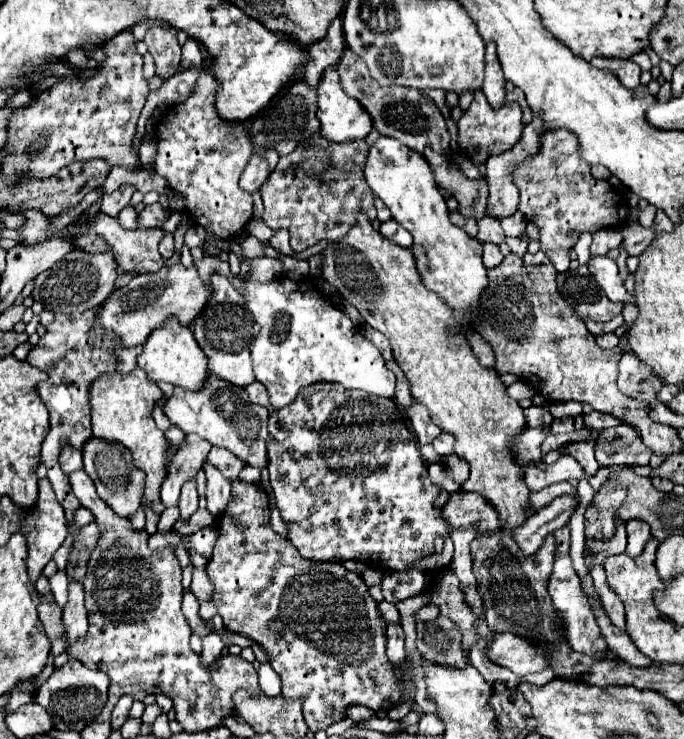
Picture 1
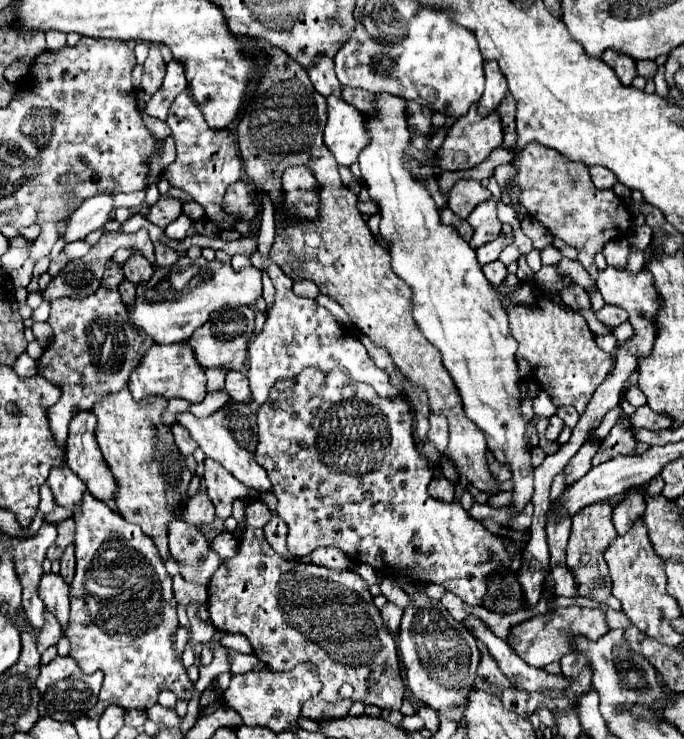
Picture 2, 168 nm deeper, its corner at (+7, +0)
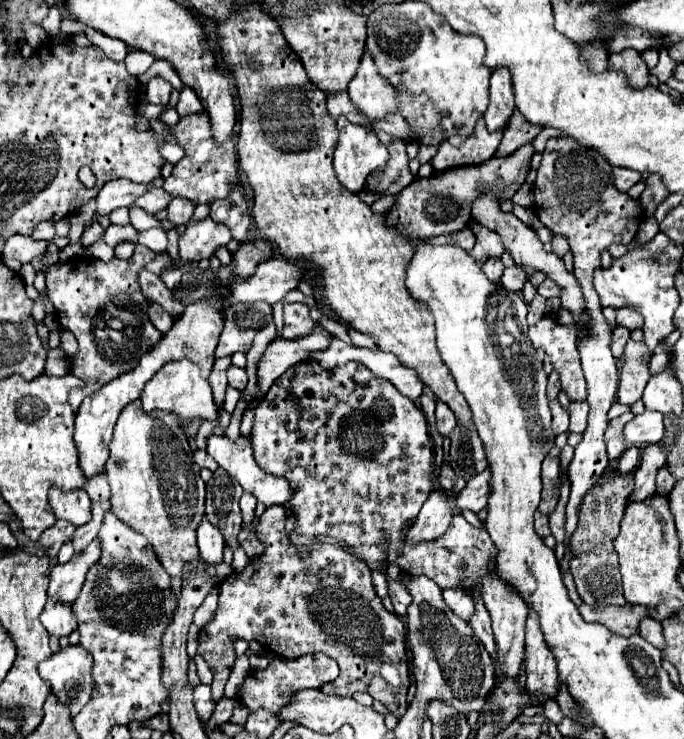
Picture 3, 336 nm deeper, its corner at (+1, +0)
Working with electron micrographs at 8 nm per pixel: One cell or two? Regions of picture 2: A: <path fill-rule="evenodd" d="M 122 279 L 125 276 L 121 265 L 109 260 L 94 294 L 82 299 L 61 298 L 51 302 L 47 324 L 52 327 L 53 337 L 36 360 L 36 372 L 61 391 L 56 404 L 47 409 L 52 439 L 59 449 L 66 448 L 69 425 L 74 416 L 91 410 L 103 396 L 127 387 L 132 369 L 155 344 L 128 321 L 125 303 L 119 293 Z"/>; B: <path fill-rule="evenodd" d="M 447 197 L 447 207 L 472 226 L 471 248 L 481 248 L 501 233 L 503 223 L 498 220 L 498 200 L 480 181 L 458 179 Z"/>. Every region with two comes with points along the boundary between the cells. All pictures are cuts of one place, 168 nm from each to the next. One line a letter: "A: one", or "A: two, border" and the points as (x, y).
A: one
B: two, border (491, 197), (487, 197), (482, 201), (465, 219)

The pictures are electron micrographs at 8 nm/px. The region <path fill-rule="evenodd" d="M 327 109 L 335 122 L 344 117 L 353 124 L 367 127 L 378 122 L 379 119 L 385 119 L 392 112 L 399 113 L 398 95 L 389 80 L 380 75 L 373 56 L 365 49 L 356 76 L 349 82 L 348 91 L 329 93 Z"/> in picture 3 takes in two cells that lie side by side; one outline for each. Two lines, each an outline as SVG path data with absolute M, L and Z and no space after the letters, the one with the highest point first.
M365 49L356 76L348 86L348 95L353 107L365 115L366 122L372 125L385 119L390 113L399 113L397 92L389 80L380 75L373 56Z
M347 91L329 93L327 95L327 109L330 117L335 122L344 117L345 120L351 121L353 124L364 127L369 126L365 115L357 111L356 107L353 107Z

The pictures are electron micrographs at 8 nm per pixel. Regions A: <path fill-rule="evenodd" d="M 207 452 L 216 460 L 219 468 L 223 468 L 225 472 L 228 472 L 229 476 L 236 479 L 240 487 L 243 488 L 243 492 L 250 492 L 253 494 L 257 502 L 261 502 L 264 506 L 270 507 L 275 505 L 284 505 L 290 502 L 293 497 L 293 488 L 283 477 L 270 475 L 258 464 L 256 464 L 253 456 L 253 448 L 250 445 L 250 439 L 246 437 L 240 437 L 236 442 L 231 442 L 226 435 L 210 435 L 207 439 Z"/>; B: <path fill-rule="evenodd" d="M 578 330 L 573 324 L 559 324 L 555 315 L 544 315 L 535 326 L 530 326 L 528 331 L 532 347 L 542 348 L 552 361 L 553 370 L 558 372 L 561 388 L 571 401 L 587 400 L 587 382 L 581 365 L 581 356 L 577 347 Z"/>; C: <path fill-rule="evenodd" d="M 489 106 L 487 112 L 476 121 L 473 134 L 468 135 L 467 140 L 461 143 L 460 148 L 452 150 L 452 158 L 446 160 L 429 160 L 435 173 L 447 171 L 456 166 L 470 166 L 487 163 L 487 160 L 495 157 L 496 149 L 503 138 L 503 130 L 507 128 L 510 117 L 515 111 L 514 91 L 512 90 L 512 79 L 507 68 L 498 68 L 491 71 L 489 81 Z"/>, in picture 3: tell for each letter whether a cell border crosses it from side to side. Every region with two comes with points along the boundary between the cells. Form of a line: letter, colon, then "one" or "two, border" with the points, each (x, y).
A: one
B: one
C: two, border (483, 117), (485, 125), (490, 130), (500, 129), (502, 131)

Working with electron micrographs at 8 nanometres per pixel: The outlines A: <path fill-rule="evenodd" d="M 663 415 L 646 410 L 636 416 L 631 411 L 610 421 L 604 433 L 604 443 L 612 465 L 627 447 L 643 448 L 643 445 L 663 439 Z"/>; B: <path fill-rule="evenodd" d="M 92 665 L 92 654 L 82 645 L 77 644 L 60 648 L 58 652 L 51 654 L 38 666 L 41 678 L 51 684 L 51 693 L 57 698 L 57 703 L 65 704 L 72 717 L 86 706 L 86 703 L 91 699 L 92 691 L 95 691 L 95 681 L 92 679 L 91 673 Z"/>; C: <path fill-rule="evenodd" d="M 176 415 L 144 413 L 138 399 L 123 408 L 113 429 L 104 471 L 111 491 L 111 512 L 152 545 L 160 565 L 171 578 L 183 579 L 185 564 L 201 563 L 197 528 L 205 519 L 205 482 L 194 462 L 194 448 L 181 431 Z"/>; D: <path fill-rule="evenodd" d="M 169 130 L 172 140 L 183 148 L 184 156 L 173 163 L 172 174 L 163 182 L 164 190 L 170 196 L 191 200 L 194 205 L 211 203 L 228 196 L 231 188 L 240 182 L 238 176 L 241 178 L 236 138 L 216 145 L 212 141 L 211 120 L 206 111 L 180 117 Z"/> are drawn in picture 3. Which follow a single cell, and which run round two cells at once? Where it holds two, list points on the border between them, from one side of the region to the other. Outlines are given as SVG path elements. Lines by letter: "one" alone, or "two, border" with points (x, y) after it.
A: two, border (634, 414), (632, 419), (624, 425), (622, 431), (624, 443), (627, 446)
B: one
C: one
D: one

